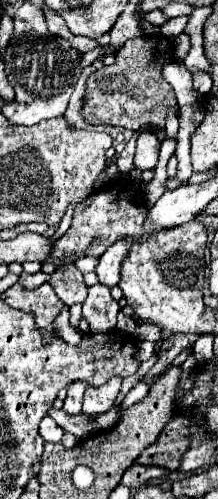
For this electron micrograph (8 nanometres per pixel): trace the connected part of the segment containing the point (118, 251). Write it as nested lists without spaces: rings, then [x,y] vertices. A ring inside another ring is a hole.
[[[122,238],[122,240],[114,242],[114,244],[100,256],[98,266],[96,266],[96,274],[98,274],[100,284],[104,284],[104,286],[108,286],[108,288],[112,288],[112,286],[118,284],[118,280],[120,280],[120,266],[122,266],[122,260],[126,258],[128,248],[130,248],[132,242],[134,242],[134,240]]]

